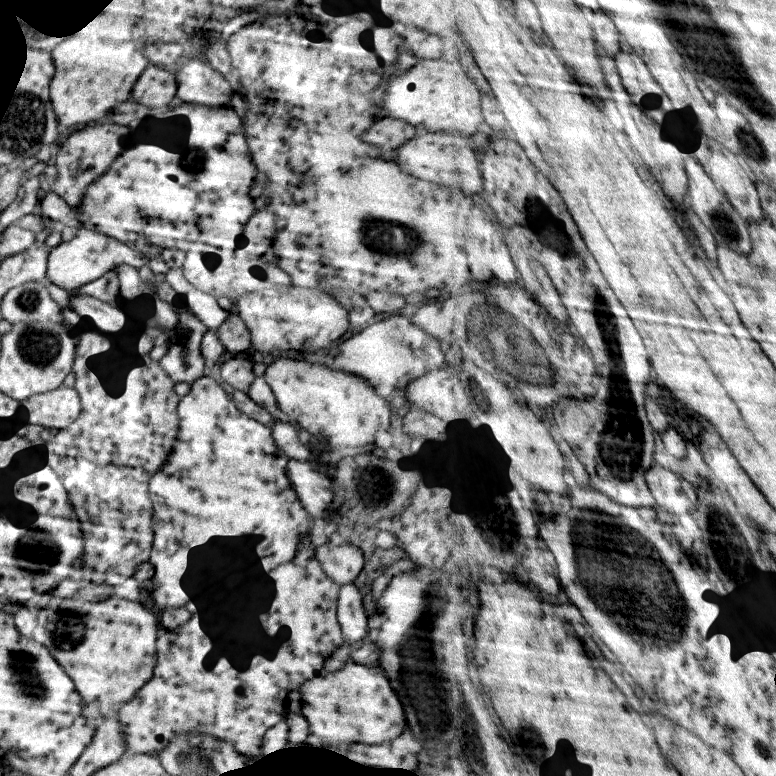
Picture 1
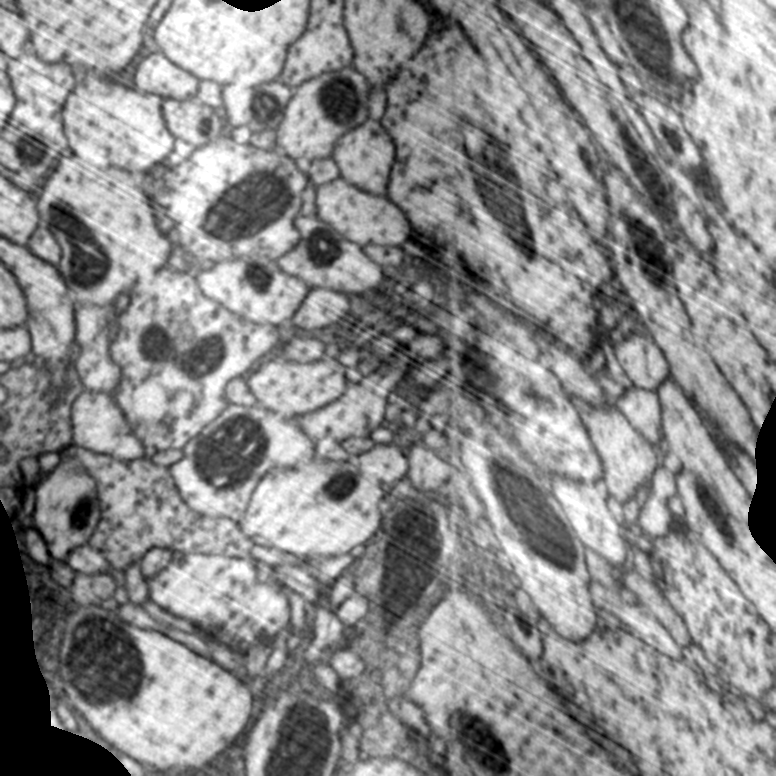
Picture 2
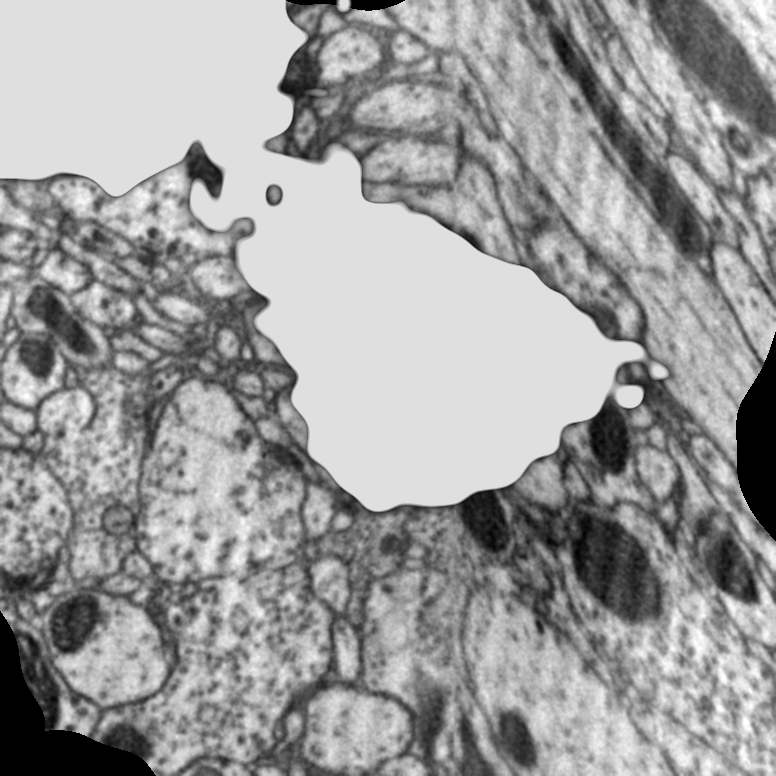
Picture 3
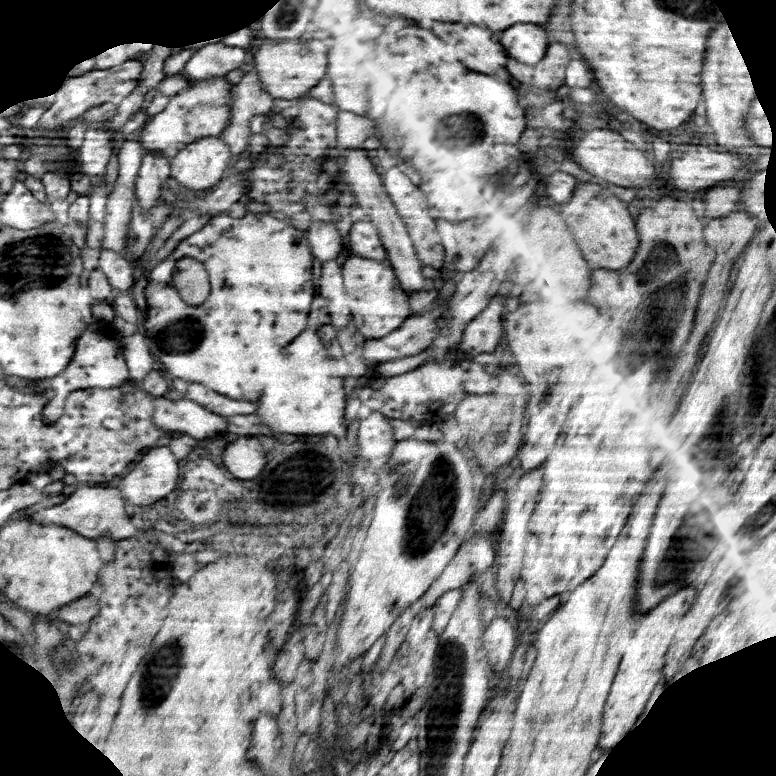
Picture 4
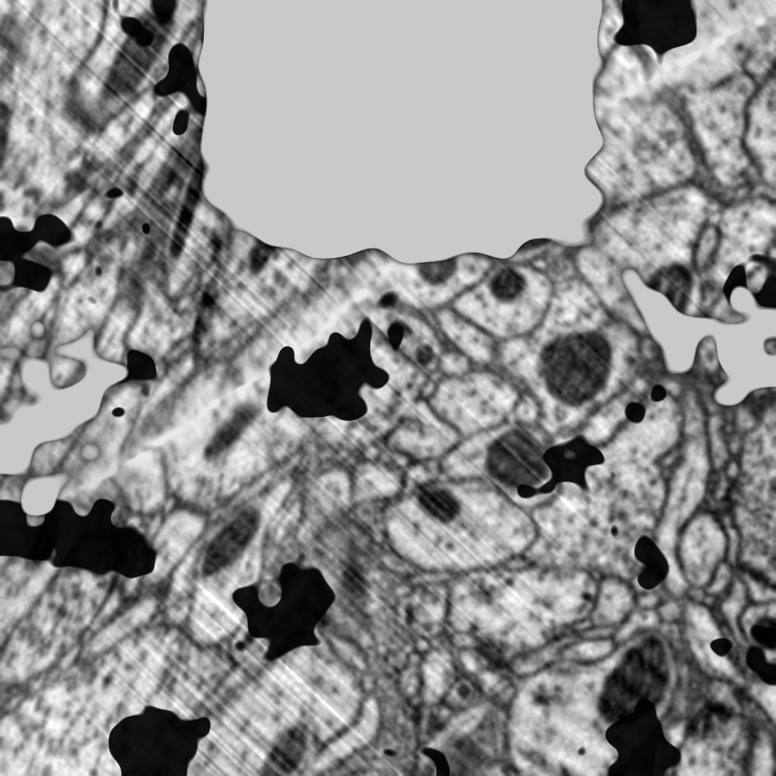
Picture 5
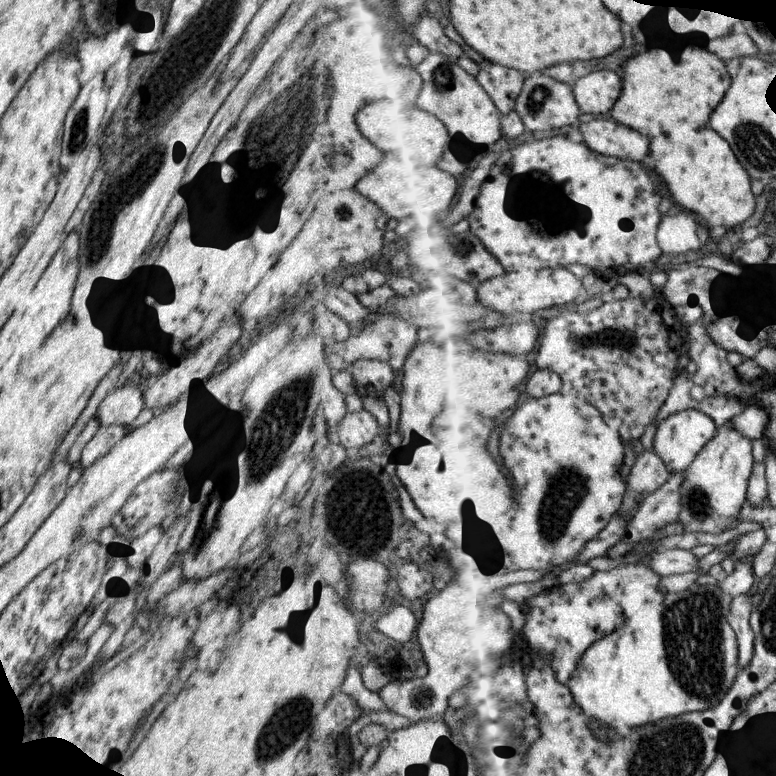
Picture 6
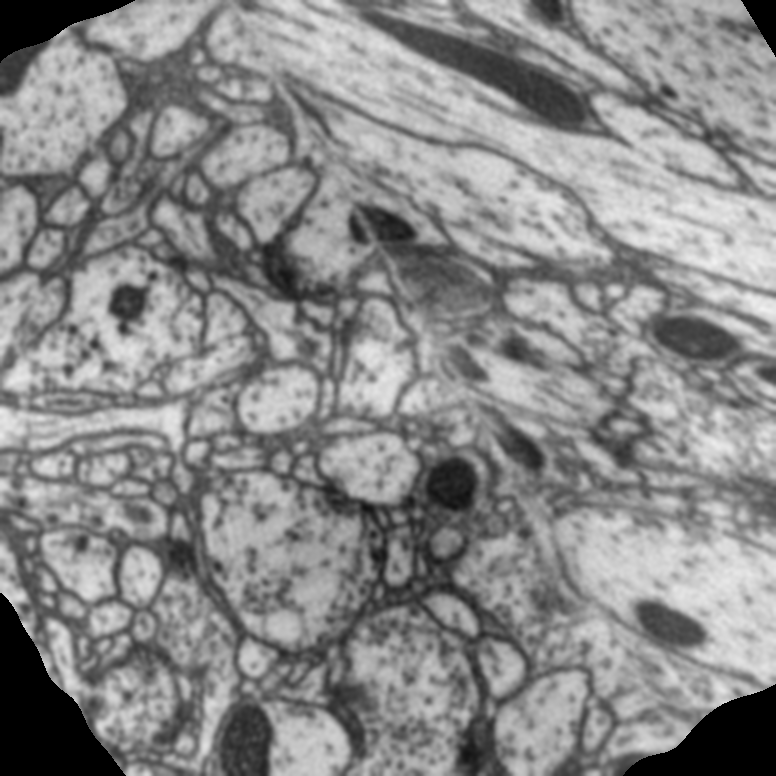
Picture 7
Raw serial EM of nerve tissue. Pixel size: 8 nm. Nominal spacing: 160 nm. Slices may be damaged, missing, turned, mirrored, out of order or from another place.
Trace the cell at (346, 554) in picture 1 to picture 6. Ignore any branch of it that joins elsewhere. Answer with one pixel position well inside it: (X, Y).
(448, 634)

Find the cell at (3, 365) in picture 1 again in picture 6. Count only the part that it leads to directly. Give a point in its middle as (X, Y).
(716, 486)

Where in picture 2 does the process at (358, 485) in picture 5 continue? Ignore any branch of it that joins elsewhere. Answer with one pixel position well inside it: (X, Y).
(384, 463)

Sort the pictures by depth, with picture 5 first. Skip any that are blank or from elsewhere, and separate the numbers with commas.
5, 2, 6, 4, 7, 3, 1

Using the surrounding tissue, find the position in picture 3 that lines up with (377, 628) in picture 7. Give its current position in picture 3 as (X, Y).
(254, 587)

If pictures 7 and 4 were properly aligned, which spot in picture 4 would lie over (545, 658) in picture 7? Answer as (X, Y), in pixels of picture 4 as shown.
(128, 559)

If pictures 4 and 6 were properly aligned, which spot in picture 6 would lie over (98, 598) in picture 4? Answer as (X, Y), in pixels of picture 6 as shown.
(374, 737)

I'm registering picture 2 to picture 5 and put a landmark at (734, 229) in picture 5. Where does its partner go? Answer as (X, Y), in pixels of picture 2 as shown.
(30, 222)

